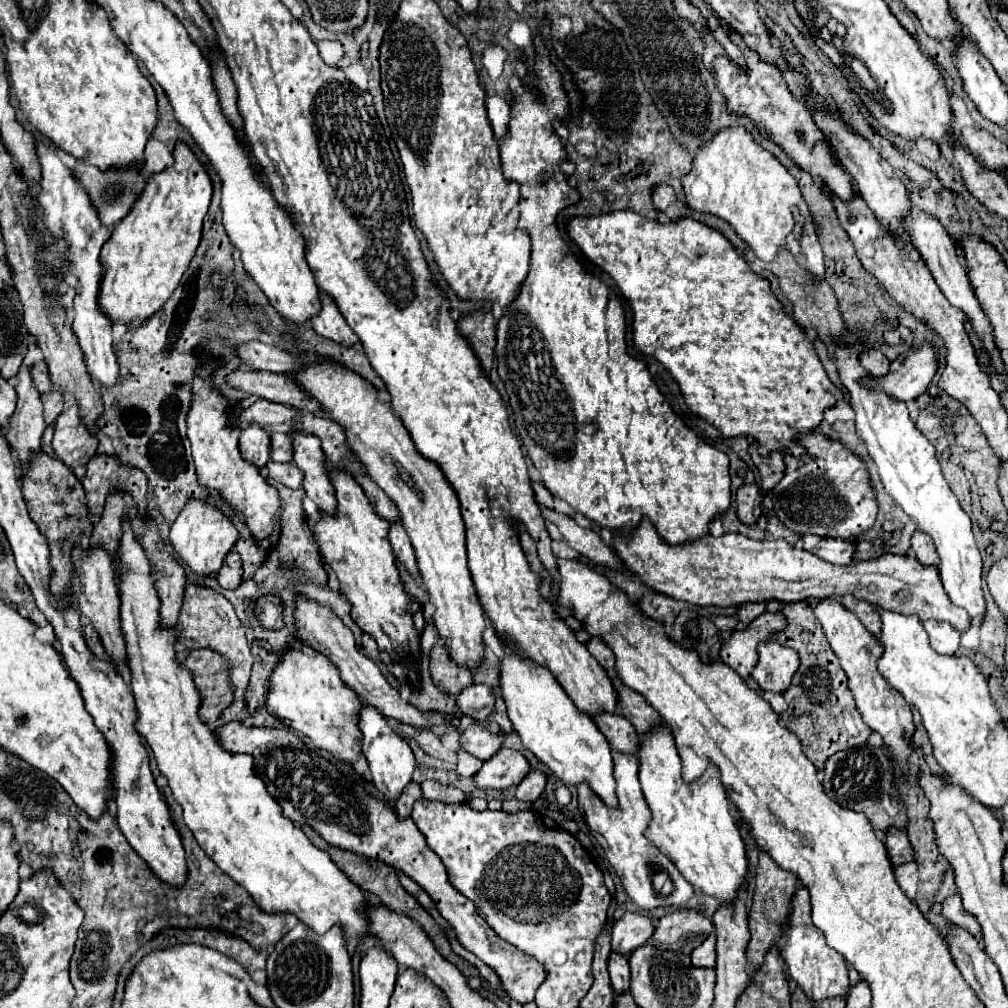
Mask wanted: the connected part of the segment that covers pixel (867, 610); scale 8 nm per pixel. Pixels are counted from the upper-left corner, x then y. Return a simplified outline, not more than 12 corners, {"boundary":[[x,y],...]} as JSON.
{"boundary":[[845,594],[843,606],[857,614],[875,636],[881,634],[881,618],[875,604]]}

